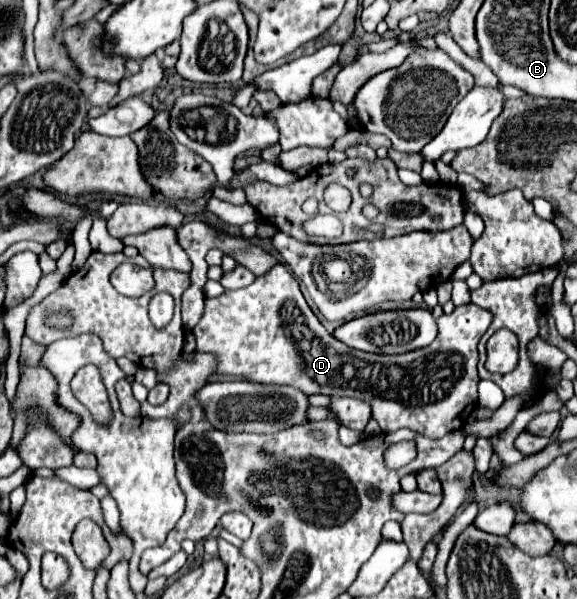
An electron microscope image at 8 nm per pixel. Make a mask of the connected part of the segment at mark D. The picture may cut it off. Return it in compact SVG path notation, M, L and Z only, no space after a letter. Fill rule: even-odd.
M274 265L268 273L256 277L252 285L244 289L228 289L220 297L206 299L204 315L190 333L196 339L198 353L212 353L216 357L218 375L242 375L252 383L290 385L306 391L306 395L322 393L328 397L356 397L370 403L372 417L380 423L384 433L408 427L430 439L438 439L444 433L466 425L478 403L478 341L490 327L492 317L490 311L480 309L474 303L460 305L454 307L450 315L438 319L438 337L428 347L404 355L364 353L334 339L308 307L294 275L284 265Z

